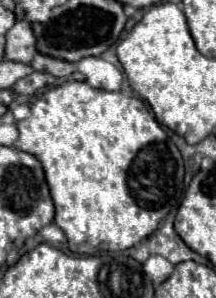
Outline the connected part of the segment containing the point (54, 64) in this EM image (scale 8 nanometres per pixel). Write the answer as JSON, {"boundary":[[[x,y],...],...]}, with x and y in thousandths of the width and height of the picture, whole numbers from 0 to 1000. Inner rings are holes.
{"boundary":[[[185,178],[157,191],[148,225],[157,225],[157,238],[222,245],[222,252],[250,252],[250,258],[315,258],[324,245],[352,238],[343,211],[278,205],[278,198],[250,198],[250,191],[222,191],[222,185],[185,185]]]}

